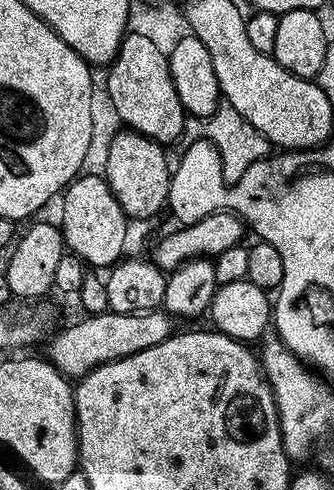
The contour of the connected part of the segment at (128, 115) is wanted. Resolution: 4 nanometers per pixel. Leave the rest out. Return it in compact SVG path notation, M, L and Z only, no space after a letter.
M127 32L108 70L105 76L107 89L121 124L159 143L167 143L179 135L186 112L171 78L169 56L149 38Z

